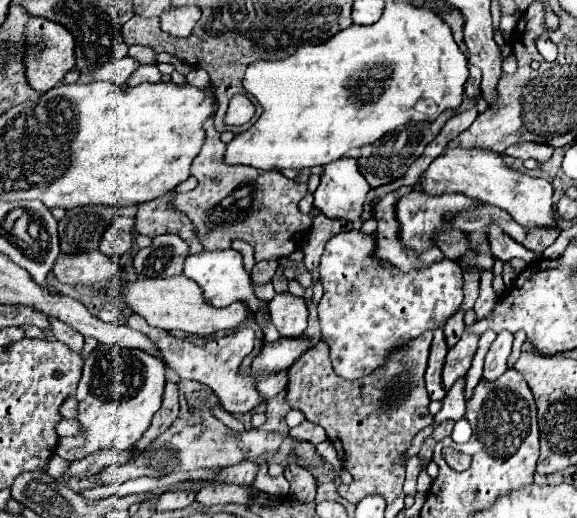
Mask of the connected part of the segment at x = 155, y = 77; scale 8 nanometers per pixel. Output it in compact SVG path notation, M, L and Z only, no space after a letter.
M140 65L138 71L134 71L134 77L128 79L128 85L140 85L140 83L160 83L162 75L156 65Z

